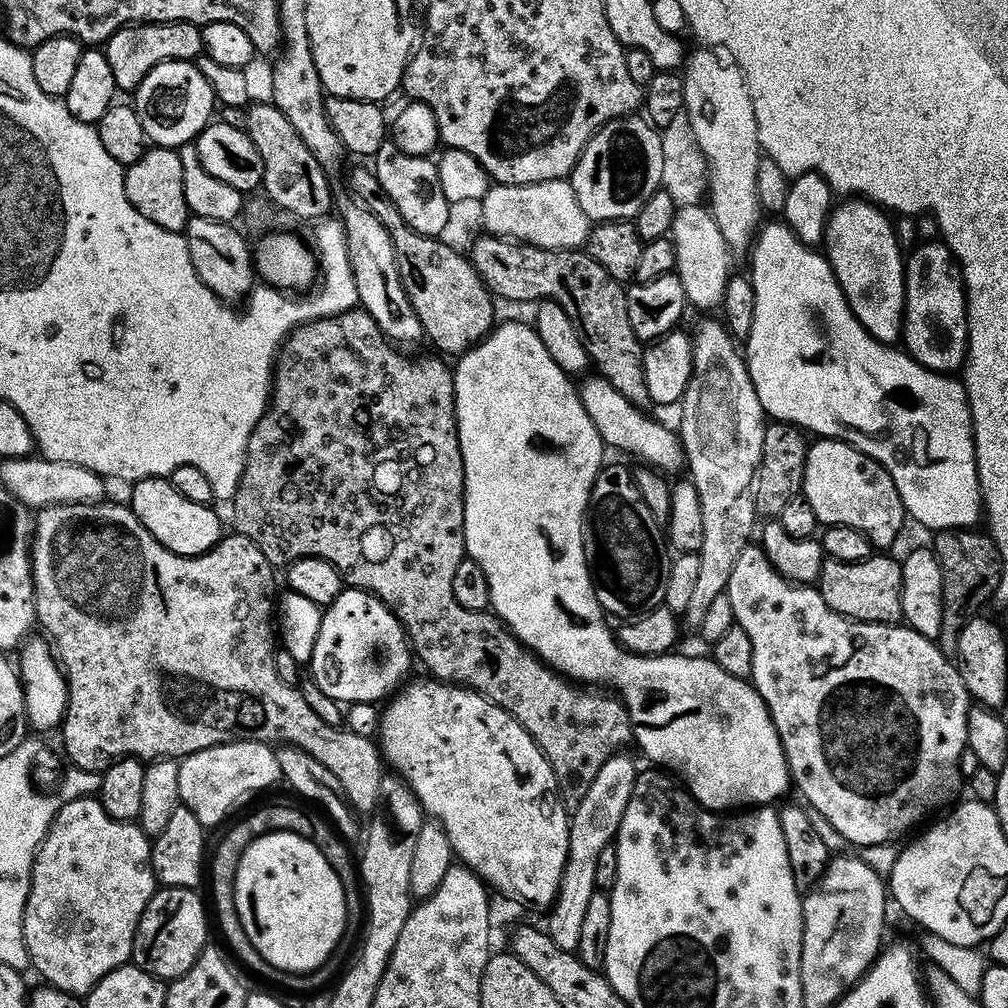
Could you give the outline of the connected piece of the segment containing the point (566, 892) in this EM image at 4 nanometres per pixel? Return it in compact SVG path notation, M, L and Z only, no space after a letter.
M628 754L611 756L598 770L598 778L594 778L591 786L579 797L580 805L571 813L568 825L568 857L560 879L560 889L556 892L556 902L547 913L548 937L556 945L567 952L576 952L582 935L582 922L585 921L586 910L589 909L590 898L598 892L596 875L598 874L598 858L606 846L613 843L616 832L620 829L622 814L626 814L626 806L634 794L638 767Z

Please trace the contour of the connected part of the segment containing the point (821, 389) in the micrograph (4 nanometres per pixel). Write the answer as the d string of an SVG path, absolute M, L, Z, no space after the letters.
M784 222L778 224L765 223L750 249L752 256L752 272L750 279L754 286L754 314L756 324L750 326L750 334L746 341L746 363L748 373L754 382L758 398L762 402L765 413L773 421L794 424L801 430L807 430L820 438L844 440L852 448L857 448L874 462L878 462L890 474L898 494L902 498L902 506L909 517L912 516L924 528L932 528L941 532L947 528L970 528L981 523L984 511L984 496L980 493L980 479L976 465L976 443L972 437L972 411L968 405L968 395L963 383L955 375L935 372L923 368L907 351L891 344L875 340L868 333L862 322L852 313L851 306L843 294L842 286L837 282L834 270L828 264L828 257L823 251L803 244Z

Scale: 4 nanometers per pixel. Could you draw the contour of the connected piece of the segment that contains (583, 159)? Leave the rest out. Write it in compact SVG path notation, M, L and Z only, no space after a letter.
M640 114L620 116L606 122L592 135L578 162L573 166L570 177L574 198L578 198L578 206L588 215L589 221L631 221L638 214L638 210L642 210L642 202L661 191L663 156L660 137L661 133Z

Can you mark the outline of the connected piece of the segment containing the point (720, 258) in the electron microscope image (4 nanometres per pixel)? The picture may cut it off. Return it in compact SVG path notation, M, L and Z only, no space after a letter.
M703 203L688 205L685 208L677 207L670 239L672 245L676 247L676 270L674 275L682 282L685 301L691 307L693 304L696 308L719 309L724 302L724 291L730 275L730 269L728 269L730 253L726 238L722 238L722 230L718 230L718 222L712 217L711 211Z

